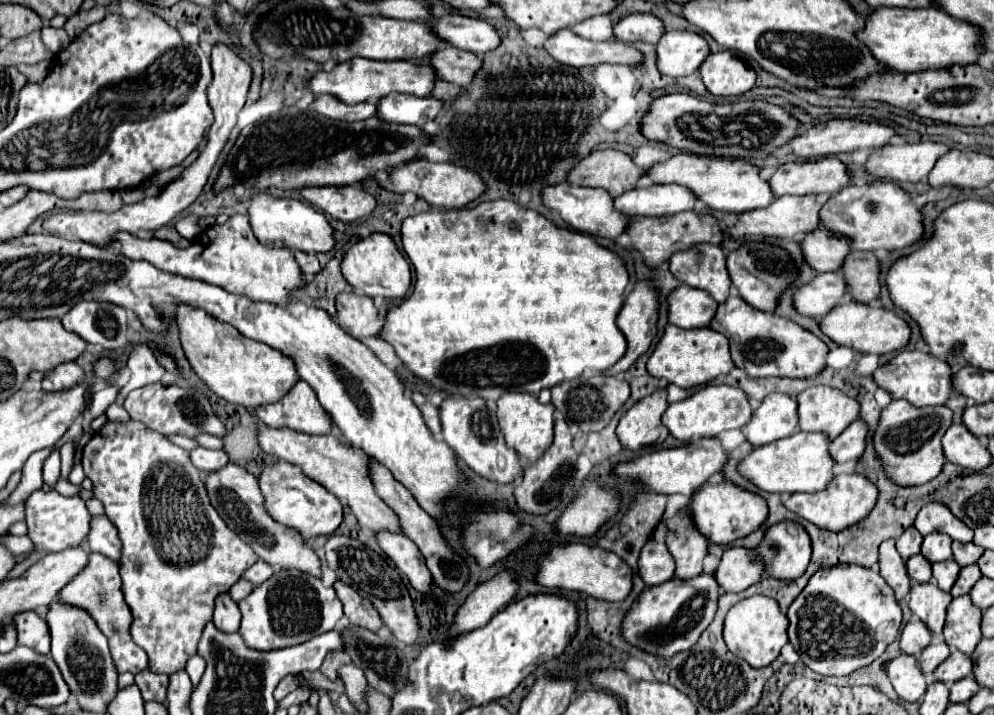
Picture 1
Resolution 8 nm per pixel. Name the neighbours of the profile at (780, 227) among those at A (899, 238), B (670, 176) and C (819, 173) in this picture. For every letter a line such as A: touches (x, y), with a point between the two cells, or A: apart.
A: touches (820, 210)
B: touches (757, 208)
C: touches (802, 195)

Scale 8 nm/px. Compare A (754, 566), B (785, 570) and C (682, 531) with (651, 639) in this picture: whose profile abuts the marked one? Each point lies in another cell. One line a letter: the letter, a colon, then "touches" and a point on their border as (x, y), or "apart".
A: touches (716, 583)
B: apart
C: touches (687, 579)

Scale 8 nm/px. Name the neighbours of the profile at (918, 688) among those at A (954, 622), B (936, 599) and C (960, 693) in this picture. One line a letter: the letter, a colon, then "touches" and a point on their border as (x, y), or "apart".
A: apart
B: apart
C: apart

